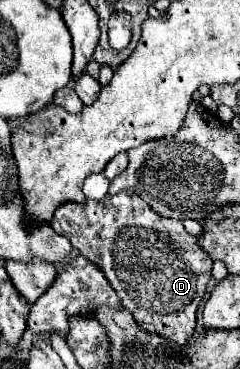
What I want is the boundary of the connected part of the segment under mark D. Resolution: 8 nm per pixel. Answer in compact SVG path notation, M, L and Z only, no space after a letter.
M124 189L102 201L66 201L56 209L50 225L104 271L120 297L132 291L132 315L142 329L170 337L176 345L188 343L194 335L196 309L210 281L212 261L196 245L194 235L186 233L182 221L158 215L140 195Z

